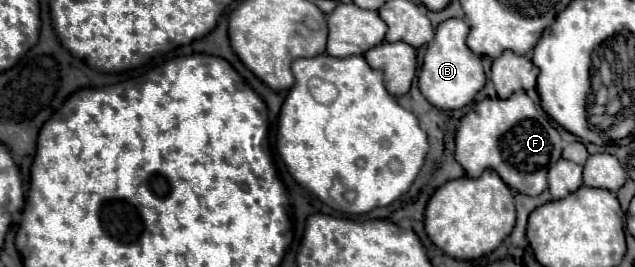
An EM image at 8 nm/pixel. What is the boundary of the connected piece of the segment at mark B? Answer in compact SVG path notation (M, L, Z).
M446 19L436 27L436 37L426 49L422 69L418 75L418 87L420 93L426 97L426 101L438 109L446 111L446 109L462 109L470 105L476 93L486 83L480 57L474 55L466 45L468 31L470 27L464 19Z

